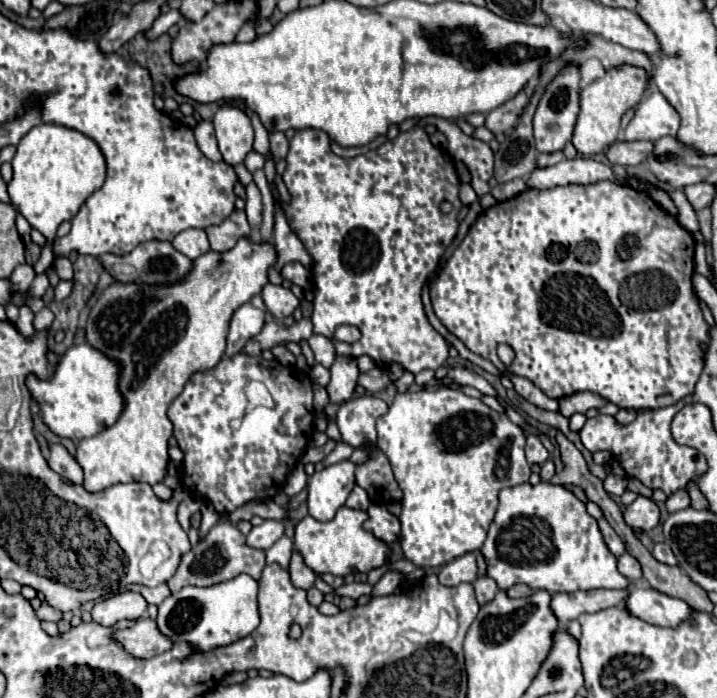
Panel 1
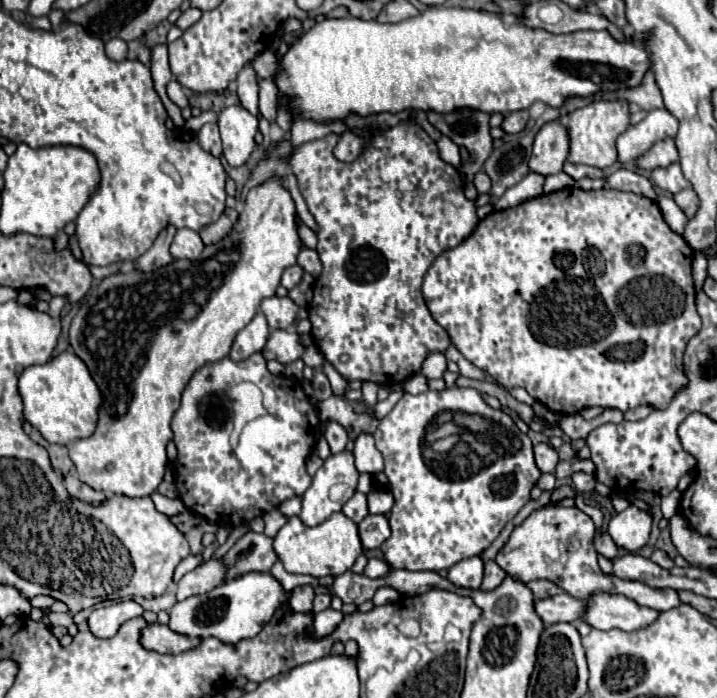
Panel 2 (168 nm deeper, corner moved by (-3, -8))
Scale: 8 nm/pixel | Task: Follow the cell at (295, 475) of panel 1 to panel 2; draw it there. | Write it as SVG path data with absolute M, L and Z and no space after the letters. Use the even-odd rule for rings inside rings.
M293 496L281 504L281 512L287 516L297 516L301 512L301 496Z

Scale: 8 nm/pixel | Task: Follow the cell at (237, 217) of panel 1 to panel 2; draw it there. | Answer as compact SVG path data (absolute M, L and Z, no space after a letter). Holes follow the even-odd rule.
M227 208L225 214L215 224L211 224L199 232L203 244L207 246L207 244L217 244L219 240L223 240L223 236L227 236L227 232L231 232L231 228L235 226L235 220L239 220L237 210Z

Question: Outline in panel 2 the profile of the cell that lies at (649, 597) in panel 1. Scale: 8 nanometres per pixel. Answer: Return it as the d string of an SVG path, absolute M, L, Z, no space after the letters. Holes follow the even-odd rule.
M597 592L587 600L585 622L599 630L619 628L625 632L635 632L639 628L651 626L659 614L659 610L643 608L621 594Z

